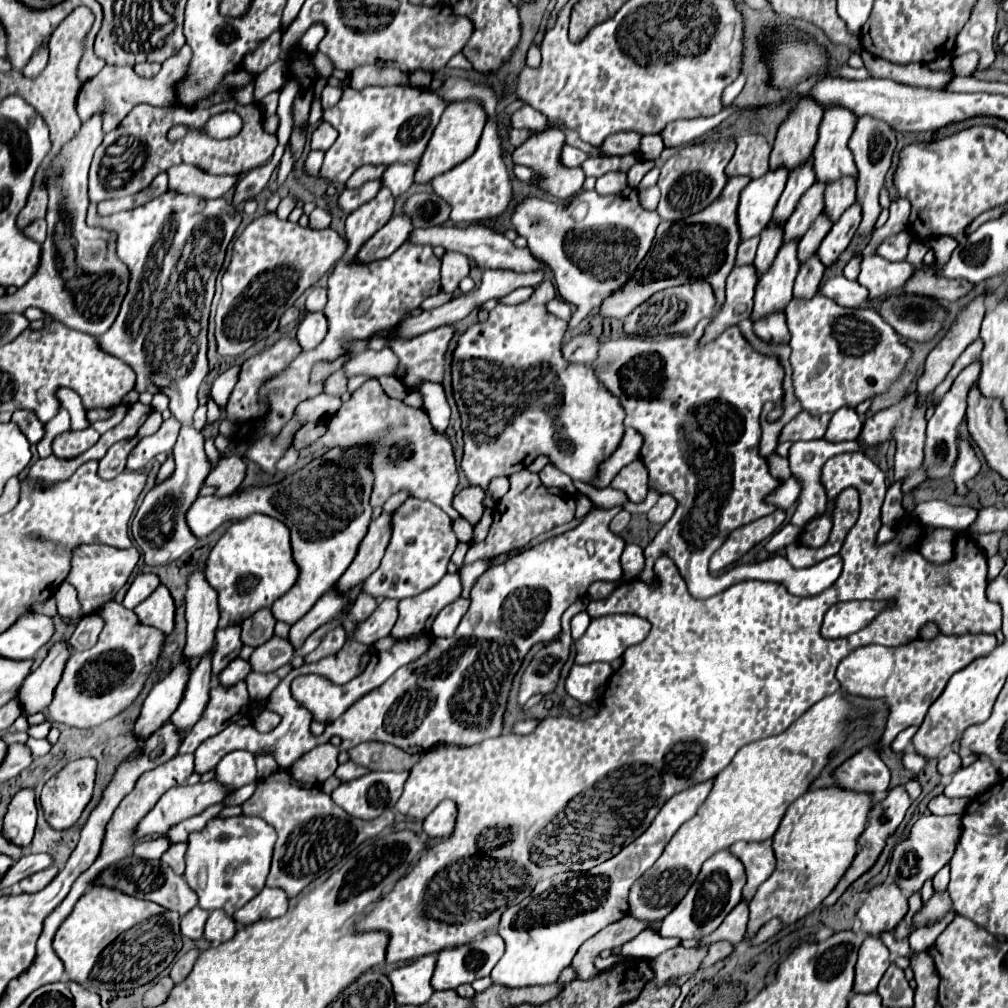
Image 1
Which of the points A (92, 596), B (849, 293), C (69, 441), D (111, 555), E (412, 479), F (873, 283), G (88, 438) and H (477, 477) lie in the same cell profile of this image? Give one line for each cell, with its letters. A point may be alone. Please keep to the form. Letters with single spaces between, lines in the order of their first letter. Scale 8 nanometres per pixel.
A D
B
C G
E
F
H

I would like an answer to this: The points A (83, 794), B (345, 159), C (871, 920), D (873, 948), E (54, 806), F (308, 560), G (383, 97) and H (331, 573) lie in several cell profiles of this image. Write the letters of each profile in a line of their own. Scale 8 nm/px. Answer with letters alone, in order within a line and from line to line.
A E
B G
C
D
F H

